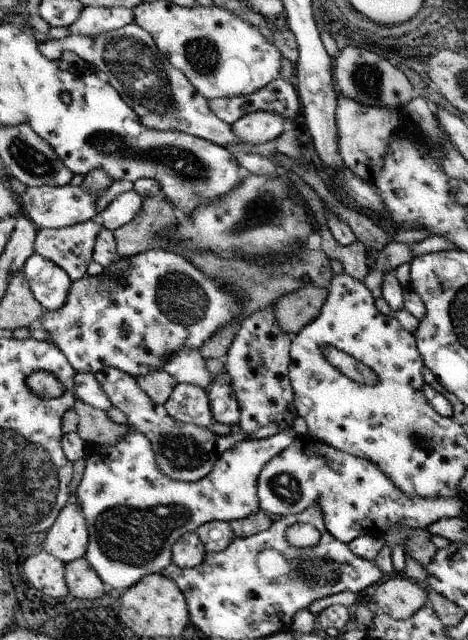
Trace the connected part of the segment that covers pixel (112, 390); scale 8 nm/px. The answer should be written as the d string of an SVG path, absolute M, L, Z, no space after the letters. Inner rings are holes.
M107 367L94 374L98 385L108 395L113 407L123 411L128 418L128 425L134 431L148 436L156 454L156 463L160 471L172 479L195 482L212 471L212 467L226 449L236 447L248 437L242 428L231 425L228 435L216 435L210 428L184 423L174 419L163 405L155 404L147 393L138 385L136 378L118 368Z

